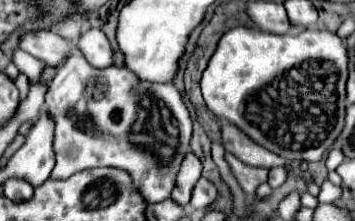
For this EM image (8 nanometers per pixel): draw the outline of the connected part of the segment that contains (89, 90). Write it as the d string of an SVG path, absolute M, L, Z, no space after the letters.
M33 31L25 35L19 43L19 47L37 59L43 59L49 65L61 65L69 55L69 59L57 69L55 77L51 79L49 93L45 97L45 111L55 121L55 137L53 137L53 149L55 149L55 167L51 177L55 179L67 179L77 171L91 169L91 167L115 167L131 173L131 181L135 189L139 189L141 197L147 203L163 201L171 195L175 187L175 177L179 173L179 167L183 163L183 157L189 153L189 139L191 139L191 117L189 111L181 99L181 93L167 83L147 83L139 81L135 73L131 73L127 67L107 67L97 69L87 63L87 59L77 53L77 45L69 39L59 37L53 31Z

